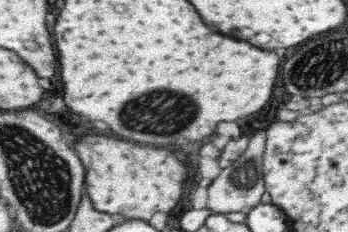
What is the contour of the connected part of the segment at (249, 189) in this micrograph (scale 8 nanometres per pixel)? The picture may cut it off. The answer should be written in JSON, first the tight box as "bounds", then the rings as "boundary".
{"bounds":[206,130,265,214],"boundary":[[[258,130],[254,136],[250,136],[245,151],[230,166],[222,169],[213,180],[208,181],[206,204],[216,214],[228,214],[229,212],[247,212],[256,206],[260,196],[265,191],[260,170],[263,148],[265,145],[265,131]]]}

